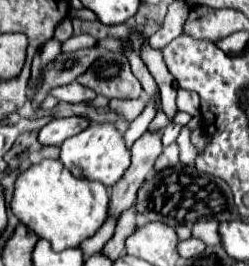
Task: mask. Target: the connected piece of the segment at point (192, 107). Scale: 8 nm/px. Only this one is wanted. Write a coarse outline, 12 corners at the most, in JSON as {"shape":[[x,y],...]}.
{"shape":[[178,89],[178,109],[200,113],[200,97],[194,91]]}

